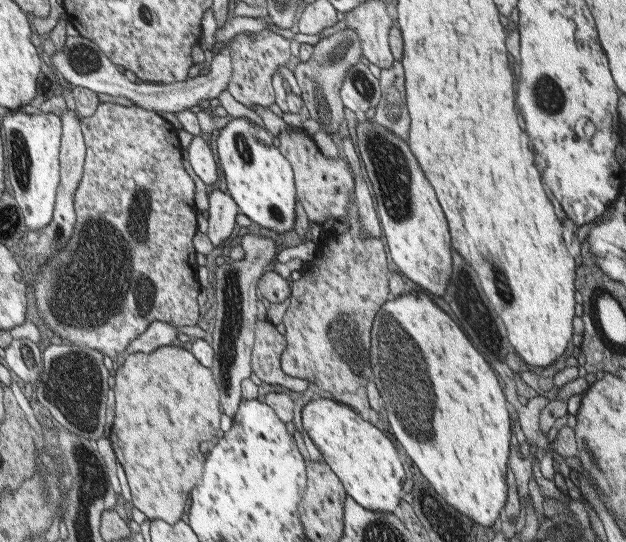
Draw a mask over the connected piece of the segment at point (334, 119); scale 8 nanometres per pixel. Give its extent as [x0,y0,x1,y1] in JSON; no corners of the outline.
[294,28,361,137]

